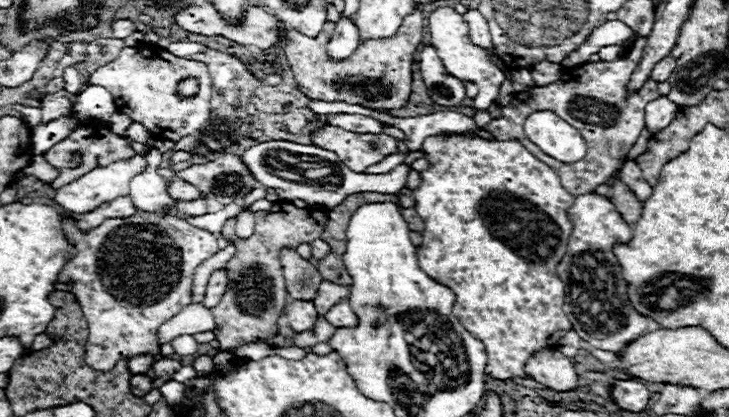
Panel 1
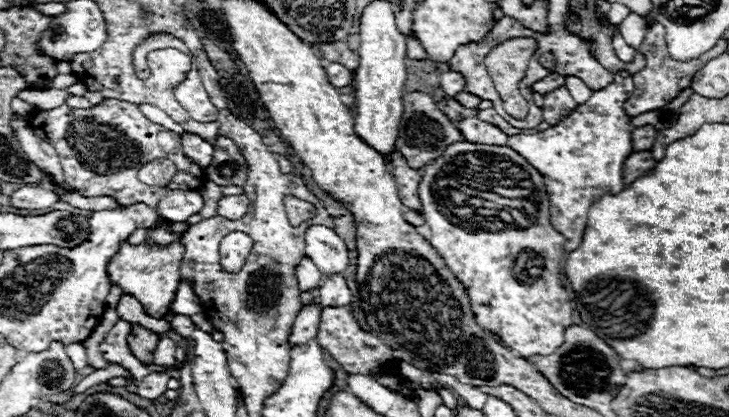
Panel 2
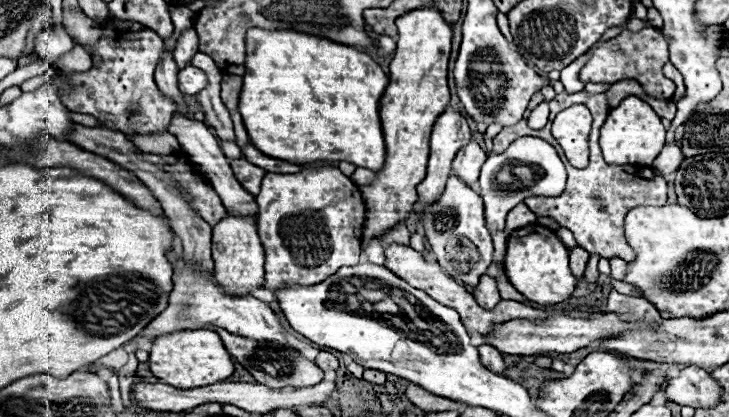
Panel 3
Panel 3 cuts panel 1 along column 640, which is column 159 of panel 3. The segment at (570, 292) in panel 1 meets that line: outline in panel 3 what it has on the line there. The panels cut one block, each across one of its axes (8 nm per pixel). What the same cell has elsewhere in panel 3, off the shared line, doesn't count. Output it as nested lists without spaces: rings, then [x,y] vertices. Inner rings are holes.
[[[168,252],[170,262],[174,264],[174,290],[170,292],[168,298],[168,308],[164,312],[160,312],[150,324],[148,328],[154,330],[154,336],[150,340],[154,340],[156,336],[168,334],[168,332],[176,332],[176,330],[196,330],[196,328],[204,328],[206,324],[214,324],[220,328],[226,328],[228,332],[236,334],[236,336],[244,336],[244,338],[252,338],[252,340],[264,340],[264,342],[276,342],[282,346],[288,346],[288,340],[284,336],[284,328],[278,322],[276,314],[262,304],[260,300],[256,300],[254,296],[228,296],[220,290],[220,286],[214,282],[212,272],[208,274],[200,274],[194,268],[186,266],[180,260],[178,252]]]

